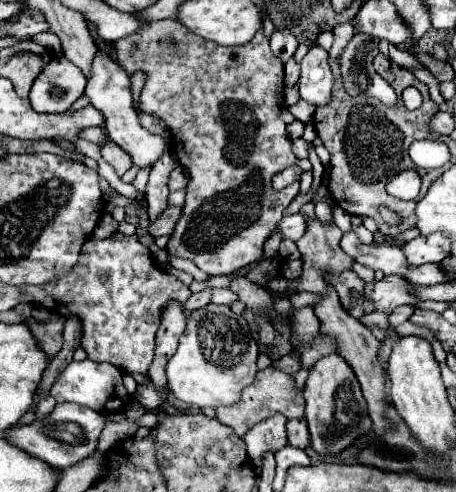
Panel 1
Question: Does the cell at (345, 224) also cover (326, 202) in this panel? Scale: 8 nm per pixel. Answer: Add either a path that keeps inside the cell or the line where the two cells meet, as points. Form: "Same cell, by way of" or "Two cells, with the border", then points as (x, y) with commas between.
Two cells, with the border (333, 223), (332, 207), (334, 204)

